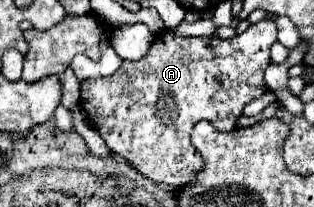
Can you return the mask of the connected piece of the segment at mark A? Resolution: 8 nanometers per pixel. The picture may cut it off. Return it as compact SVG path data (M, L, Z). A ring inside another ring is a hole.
M274 16L230 40L176 38L164 30L156 34L154 46L142 60L124 60L112 76L82 80L80 106L114 154L126 158L146 178L182 188L202 166L200 154L190 144L194 124L208 120L222 132L236 128L242 108L266 92L264 70L276 34Z

